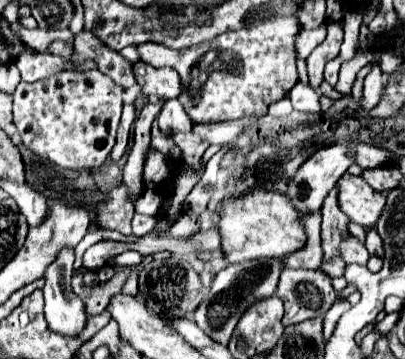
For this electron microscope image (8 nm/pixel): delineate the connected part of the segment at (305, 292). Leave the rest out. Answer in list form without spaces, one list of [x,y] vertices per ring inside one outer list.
[[[284,269],[276,295],[284,301],[284,327],[322,317],[336,301],[332,279],[322,269]]]

